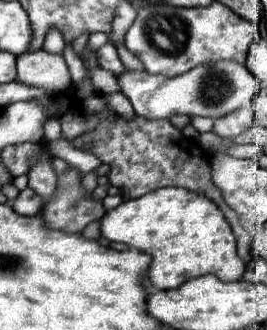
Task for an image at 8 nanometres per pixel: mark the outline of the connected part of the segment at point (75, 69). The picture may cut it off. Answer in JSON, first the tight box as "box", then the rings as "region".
{"box":[62,41,86,83],"region":[[[70,41],[70,43],[66,43],[66,47],[64,47],[62,55],[64,55],[64,59],[66,59],[66,65],[68,65],[68,69],[70,69],[72,81],[74,81],[74,83],[82,81],[82,79],[86,77],[86,69],[84,69],[84,63],[82,63],[82,59],[80,59],[80,57],[74,53],[72,41]]]}

